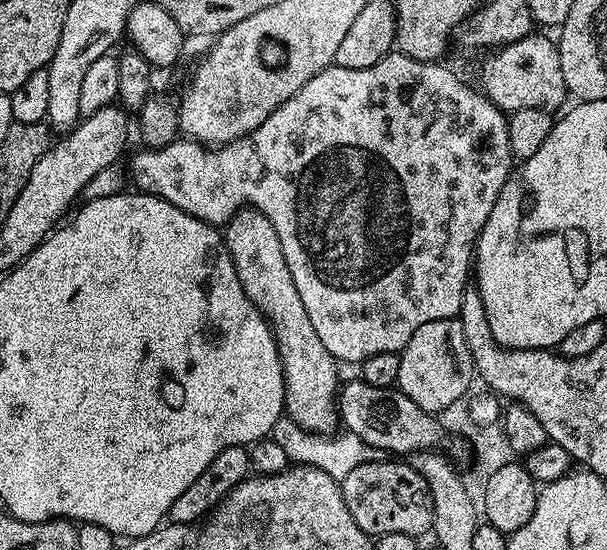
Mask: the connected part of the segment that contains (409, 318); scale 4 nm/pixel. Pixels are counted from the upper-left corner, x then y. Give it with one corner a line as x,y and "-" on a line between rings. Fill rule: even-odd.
394,50
391,51
390,55
380,58
380,62
376,62
372,66
364,66
363,68
331,66
325,68
323,72
316,74
316,78
304,82
304,86
300,86
300,90
296,90
296,94
292,94
292,98
288,98
288,102
284,102
276,110
272,110
272,114
268,114
268,118
264,118
264,122
260,122
260,126
256,126
256,130
236,138
231,144
207,146
199,144
197,140
179,138
173,140
166,148
143,147
141,149
142,152
136,153
131,160
128,160
128,172
132,177
133,187
139,192
146,193
147,196
155,196
164,202
172,202
172,206
192,214
192,218
200,218
204,222
215,226
224,226
244,207
249,206
260,210
264,214
264,218
268,218
268,222
272,222
272,226
276,226
276,235
280,237
280,246
284,246
284,258
288,258
288,270
292,270
292,278
296,282
296,290
300,293
300,299
304,301
304,310
308,310
308,318
312,321
312,327
316,329
320,342
324,342
324,347
328,349
328,354
332,354
334,359
339,362
345,362
345,360
361,362
372,358
372,354
401,353
402,348
408,346
412,334
416,334
416,330
420,330
420,326
424,326
428,322
452,320
457,317
460,310
460,301
464,298
466,289
472,280
472,261
474,259
474,250
478,243
478,235
484,230
484,222
488,222
488,214
492,214
492,206
496,206
496,198
500,198
500,190
504,190
504,182
509,178
512,165
515,163
512,150
508,146
507,113
503,112
501,108
497,108
491,100
482,95
481,91
474,89
473,92
452,69
445,68
444,65
445,63
442,62
413,60
405,56
403,52

